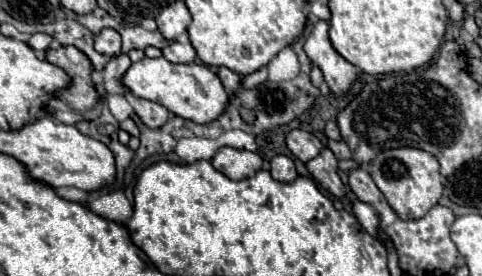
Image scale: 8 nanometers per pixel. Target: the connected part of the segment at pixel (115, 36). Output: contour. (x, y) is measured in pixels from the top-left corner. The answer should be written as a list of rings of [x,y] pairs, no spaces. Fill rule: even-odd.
[[[103,29],[97,37],[95,37],[95,51],[103,53],[103,55],[119,55],[121,51],[121,35],[115,29]]]

